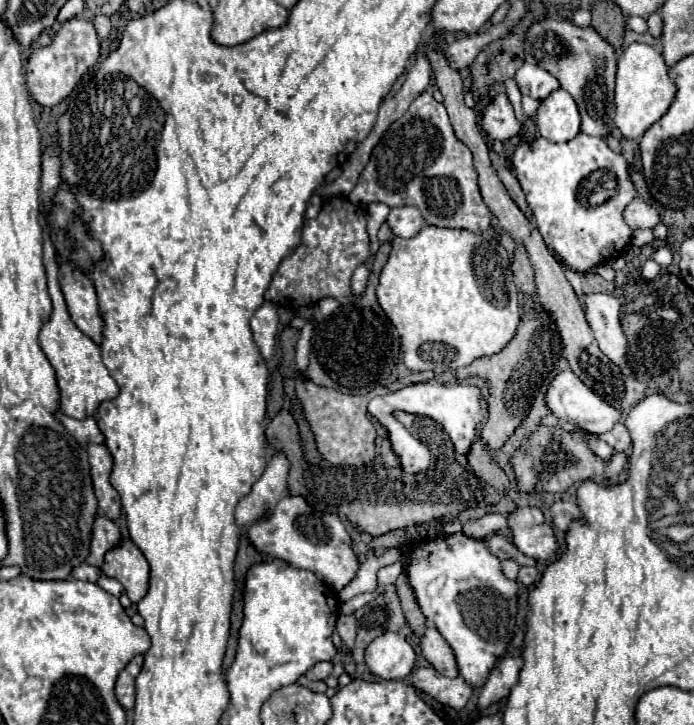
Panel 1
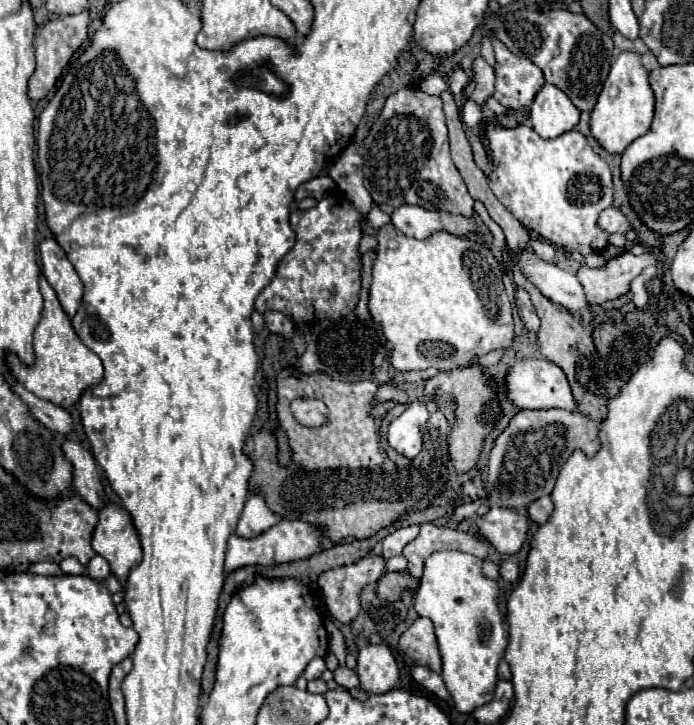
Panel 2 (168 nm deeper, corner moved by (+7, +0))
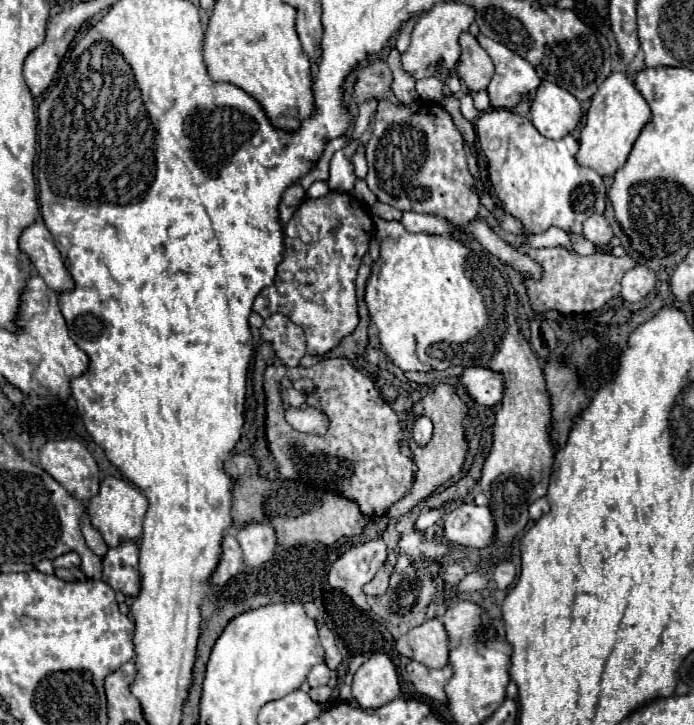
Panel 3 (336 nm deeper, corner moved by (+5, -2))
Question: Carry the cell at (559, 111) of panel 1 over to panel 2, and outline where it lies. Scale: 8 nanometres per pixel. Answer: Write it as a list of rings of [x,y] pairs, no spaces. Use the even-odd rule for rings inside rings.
[[[543,84],[531,104],[529,120],[541,138],[557,138],[579,124],[579,114],[565,92],[553,84]]]

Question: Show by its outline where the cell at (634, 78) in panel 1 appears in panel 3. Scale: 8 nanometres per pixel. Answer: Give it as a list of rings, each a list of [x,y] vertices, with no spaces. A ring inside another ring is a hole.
[[[623,70],[613,72],[591,98],[591,106],[587,110],[587,122],[579,138],[581,144],[577,154],[579,164],[595,168],[601,176],[615,174],[625,164],[637,136],[649,122],[651,122],[651,108],[647,100],[641,96],[641,92],[635,88],[633,78]]]

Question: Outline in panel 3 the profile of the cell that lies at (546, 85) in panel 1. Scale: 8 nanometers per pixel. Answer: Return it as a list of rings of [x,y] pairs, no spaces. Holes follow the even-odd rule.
[[[483,34],[477,40],[495,64],[493,80],[487,86],[493,108],[513,108],[525,94],[533,94],[537,90],[541,78],[525,58]]]

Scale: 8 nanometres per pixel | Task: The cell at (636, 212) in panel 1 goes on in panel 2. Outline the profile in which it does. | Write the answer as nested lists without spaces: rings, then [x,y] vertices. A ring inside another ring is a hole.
[[[609,206],[605,208],[601,214],[599,214],[599,220],[597,220],[597,226],[601,226],[605,232],[613,234],[613,232],[619,232],[619,234],[625,234],[629,230],[629,220],[623,216],[623,212],[615,206]]]

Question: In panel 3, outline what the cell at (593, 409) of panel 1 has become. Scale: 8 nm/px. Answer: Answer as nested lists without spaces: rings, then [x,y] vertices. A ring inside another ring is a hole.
[[[467,368],[461,374],[461,384],[483,406],[497,406],[505,396],[505,380],[499,372],[489,368]]]

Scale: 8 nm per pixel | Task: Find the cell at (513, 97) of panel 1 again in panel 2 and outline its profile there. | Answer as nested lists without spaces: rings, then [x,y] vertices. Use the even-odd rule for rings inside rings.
[[[483,36],[481,38],[481,54],[483,54],[483,58],[495,68],[497,64],[495,64],[495,54],[493,54],[493,44],[491,44],[491,38],[489,36]]]

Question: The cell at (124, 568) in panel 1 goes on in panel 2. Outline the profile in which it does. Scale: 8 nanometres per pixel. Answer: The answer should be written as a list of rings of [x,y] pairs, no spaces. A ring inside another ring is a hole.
[[[113,502],[99,508],[97,518],[99,520],[93,530],[93,550],[109,562],[117,580],[125,582],[129,570],[143,558],[133,520],[125,508]]]

